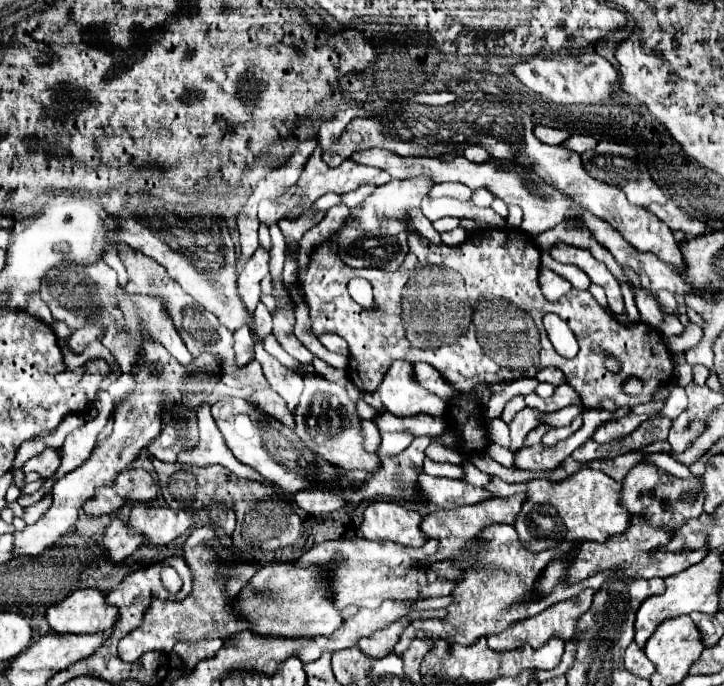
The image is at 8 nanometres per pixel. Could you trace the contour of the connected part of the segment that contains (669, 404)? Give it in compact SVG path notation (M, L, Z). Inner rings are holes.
M672 386L670 388L670 396L666 398L666 404L662 408L662 416L674 420L678 414L682 414L682 410L686 408L686 392L682 386Z

